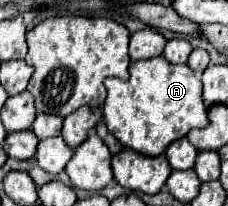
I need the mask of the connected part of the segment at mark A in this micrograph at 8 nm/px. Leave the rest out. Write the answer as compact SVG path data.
M155 57L133 61L129 73L131 77L127 81L115 77L105 81L107 99L103 105L107 129L123 147L157 157L169 143L185 137L191 129L207 127L207 109L201 99L203 83L187 65L171 65L169 61L163 61L163 57Z

